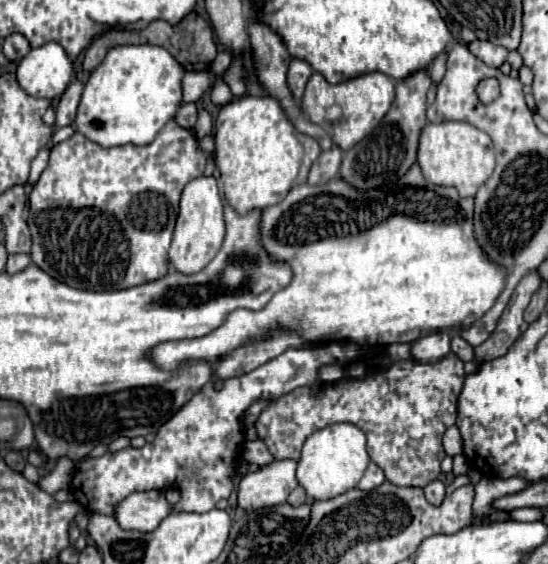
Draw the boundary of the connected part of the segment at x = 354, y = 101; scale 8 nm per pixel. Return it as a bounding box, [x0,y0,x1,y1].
[301,72,395,150]

